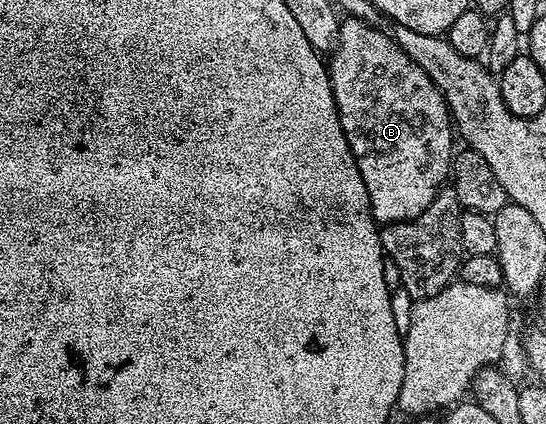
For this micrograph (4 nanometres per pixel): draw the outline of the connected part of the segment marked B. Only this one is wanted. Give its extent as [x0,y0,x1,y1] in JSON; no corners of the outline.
[329,17,453,224]

